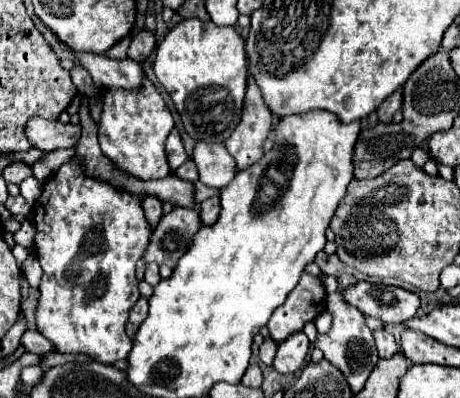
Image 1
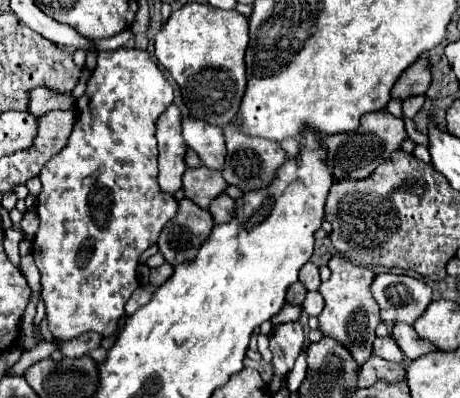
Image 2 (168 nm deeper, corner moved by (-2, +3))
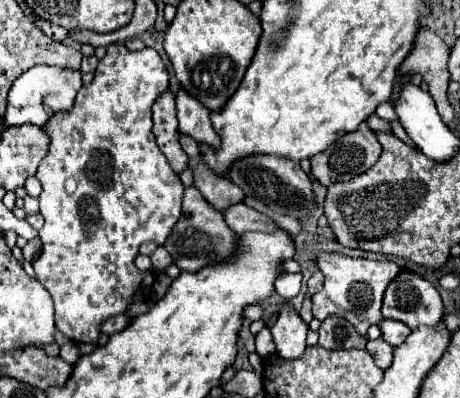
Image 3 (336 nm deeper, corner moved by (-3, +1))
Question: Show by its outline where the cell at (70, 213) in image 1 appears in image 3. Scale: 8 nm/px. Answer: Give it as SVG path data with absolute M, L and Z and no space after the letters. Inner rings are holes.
M116 42L116 44L110 44L108 46L108 52L106 56L98 62L98 68L94 72L94 80L88 84L88 86L82 86L82 90L78 92L76 96L76 102L74 106L68 110L68 112L60 112L56 116L52 116L44 126L42 130L46 132L48 136L48 152L44 156L44 160L40 162L38 170L36 170L36 178L42 182L42 194L40 194L40 214L44 216L44 226L40 228L40 240L42 240L42 254L38 260L32 262L34 266L34 274L36 278L44 284L44 288L50 292L52 300L54 300L54 306L56 306L56 328L68 336L70 340L74 342L84 342L84 344L98 344L98 338L100 338L100 326L104 320L116 316L116 314L122 314L126 312L126 308L134 302L142 302L146 298L146 292L150 290L150 286L154 284L154 272L140 272L136 266L134 266L134 258L138 254L138 248L142 242L146 240L154 240L156 244L164 244L174 228L174 224L178 222L180 218L180 208L182 208L182 192L184 192L184 186L178 178L178 174L170 168L166 156L160 152L160 148L156 146L156 140L154 140L154 134L152 134L152 102L158 98L158 94L162 94L164 90L168 88L168 72L166 72L166 66L160 58L160 54L154 50L154 48L144 48L140 52L130 52L126 50L124 44ZM66 178L76 178L78 182L78 188L68 194L66 188L64 188L64 182Z

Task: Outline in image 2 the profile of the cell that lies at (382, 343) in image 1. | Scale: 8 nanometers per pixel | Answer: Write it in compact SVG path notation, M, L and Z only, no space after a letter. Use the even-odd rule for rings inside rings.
M391 336L377 338L373 344L373 354L383 358L383 360L389 360L389 362L401 362L403 360L403 352L399 350L399 346L395 344L395 340Z

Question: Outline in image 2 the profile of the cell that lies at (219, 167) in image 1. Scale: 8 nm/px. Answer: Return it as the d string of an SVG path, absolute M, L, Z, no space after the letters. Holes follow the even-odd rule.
M195 118L183 120L183 138L191 150L197 152L203 166L211 170L221 170L225 164L225 140L221 128L211 128L211 124L199 124Z

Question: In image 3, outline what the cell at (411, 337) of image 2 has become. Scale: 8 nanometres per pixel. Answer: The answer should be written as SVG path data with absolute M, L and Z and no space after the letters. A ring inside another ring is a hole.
M384 318L380 322L380 330L382 330L382 338L392 346L398 346L410 334L408 326L404 326L402 322L396 322L396 320L388 320L388 318Z

